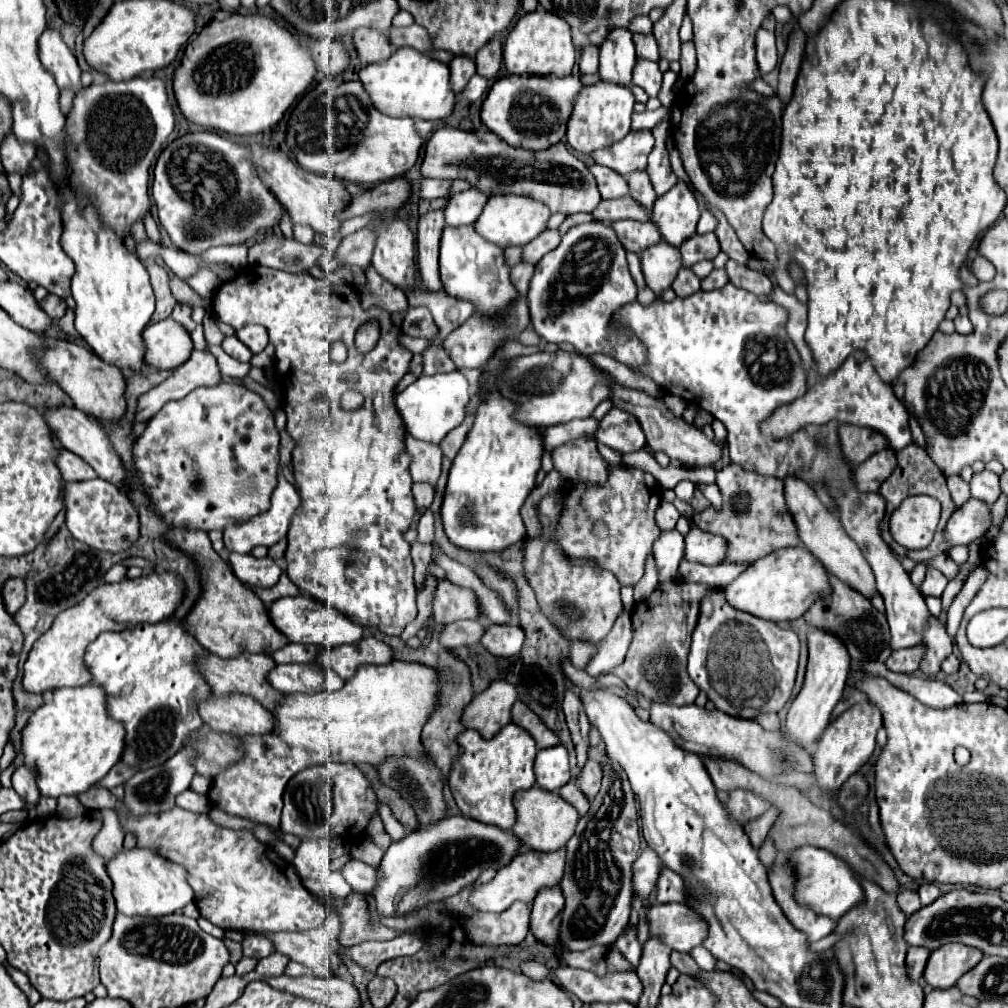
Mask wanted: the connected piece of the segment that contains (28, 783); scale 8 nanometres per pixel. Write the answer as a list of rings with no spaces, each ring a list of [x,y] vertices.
[[[17,767],[13,777],[13,791],[27,803],[27,807],[35,807],[39,801],[39,791],[35,791],[35,781],[31,781],[31,773],[27,769]]]

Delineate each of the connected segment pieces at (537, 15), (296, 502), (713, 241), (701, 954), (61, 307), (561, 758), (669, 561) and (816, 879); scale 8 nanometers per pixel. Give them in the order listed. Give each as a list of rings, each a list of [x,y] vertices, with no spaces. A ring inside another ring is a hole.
[[[545,9],[521,15],[505,39],[503,63],[513,75],[569,75],[575,65],[571,27],[567,25],[567,21],[547,13]]]
[[[279,477],[279,485],[271,495],[271,509],[267,513],[261,513],[261,515],[249,519],[247,523],[241,523],[237,527],[227,527],[223,531],[225,549],[229,553],[233,553],[233,551],[235,553],[251,553],[251,549],[257,545],[263,545],[263,547],[275,545],[277,541],[281,541],[287,535],[289,525],[291,525],[291,517],[297,513],[299,505],[301,505],[301,497],[299,497],[297,489],[289,481],[285,481],[285,477]]]
[[[705,233],[705,235],[693,235],[681,245],[681,255],[683,255],[683,267],[691,269],[691,265],[705,261],[705,259],[715,259],[719,249],[719,241],[715,233]]]
[[[701,945],[699,947],[695,947],[693,951],[691,951],[691,957],[695,959],[695,963],[703,969],[703,971],[711,971],[713,967],[715,967],[715,959],[711,957],[711,953],[707,953]]]
[[[47,295],[43,301],[39,301],[39,307],[47,313],[49,319],[59,319],[65,313],[65,301],[59,299],[57,295]]]
[[[563,745],[541,749],[539,757],[535,759],[535,777],[541,789],[547,791],[561,789],[571,779],[567,749]]]
[[[673,529],[673,531],[663,531],[659,541],[653,545],[653,557],[655,557],[655,567],[659,573],[659,581],[675,581],[677,579],[677,567],[683,559],[683,535]]]
[[[803,847],[803,849],[797,849],[795,853],[789,853],[787,857],[791,857],[795,865],[799,865],[799,885],[795,887],[795,899],[799,903],[811,905],[817,913],[823,913],[837,921],[853,907],[865,901],[859,875],[851,869],[851,865],[847,865],[835,853],[827,849],[817,849],[817,847]]]

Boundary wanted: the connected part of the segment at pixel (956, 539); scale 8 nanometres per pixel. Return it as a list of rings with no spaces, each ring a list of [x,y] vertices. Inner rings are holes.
[[[969,499],[947,521],[947,527],[945,527],[947,549],[957,547],[957,545],[973,543],[975,539],[985,535],[989,525],[991,525],[989,505],[983,505],[981,501]]]

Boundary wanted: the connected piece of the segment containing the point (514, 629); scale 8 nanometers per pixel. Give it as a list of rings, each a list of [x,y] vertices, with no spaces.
[[[491,625],[485,629],[481,645],[497,657],[511,657],[523,645],[523,631],[517,625]]]

